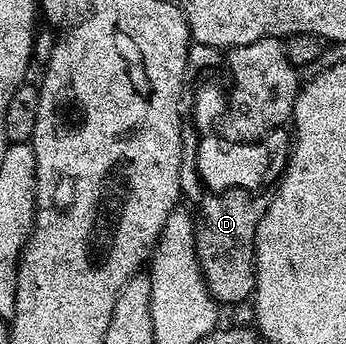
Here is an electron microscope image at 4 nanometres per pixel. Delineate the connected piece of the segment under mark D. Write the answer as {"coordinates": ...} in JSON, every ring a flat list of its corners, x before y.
{"coordinates":[[209,191,202,196,199,202,201,217,199,215,199,224,196,226,198,263,210,295,222,306,232,307,241,301,248,301,257,292,257,256,253,244,255,243,257,224,264,215,267,204,266,198,257,196,261,195,250,196,245,191]]}

